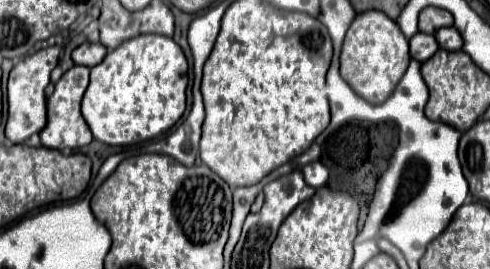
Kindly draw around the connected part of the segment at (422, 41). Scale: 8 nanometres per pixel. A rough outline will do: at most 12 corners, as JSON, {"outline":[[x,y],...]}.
{"outline":[[417,33],[409,39],[411,57],[427,61],[437,49],[433,35]]}

